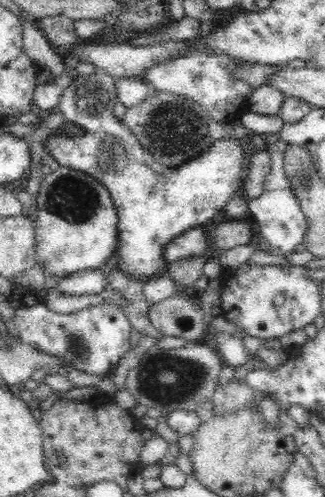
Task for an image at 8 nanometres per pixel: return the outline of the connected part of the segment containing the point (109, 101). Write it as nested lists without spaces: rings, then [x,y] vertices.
[[[98,70],[89,75],[73,78],[71,84],[63,89],[58,111],[64,115],[66,121],[85,127],[88,131],[84,136],[64,138],[54,133],[44,142],[44,148],[61,166],[68,166],[80,170],[96,178],[104,188],[110,191],[114,207],[118,215],[118,247],[120,255],[118,269],[128,277],[148,280],[158,276],[168,269],[169,265],[163,259],[164,249],[170,240],[180,237],[184,232],[199,225],[209,224],[218,210],[224,209],[232,196],[239,194],[243,182],[244,153],[242,144],[236,138],[222,138],[214,142],[197,158],[184,162],[182,165],[166,166],[158,163],[137,140],[137,137],[126,127],[123,121],[114,116],[114,106],[118,100],[115,78],[104,70]]]

